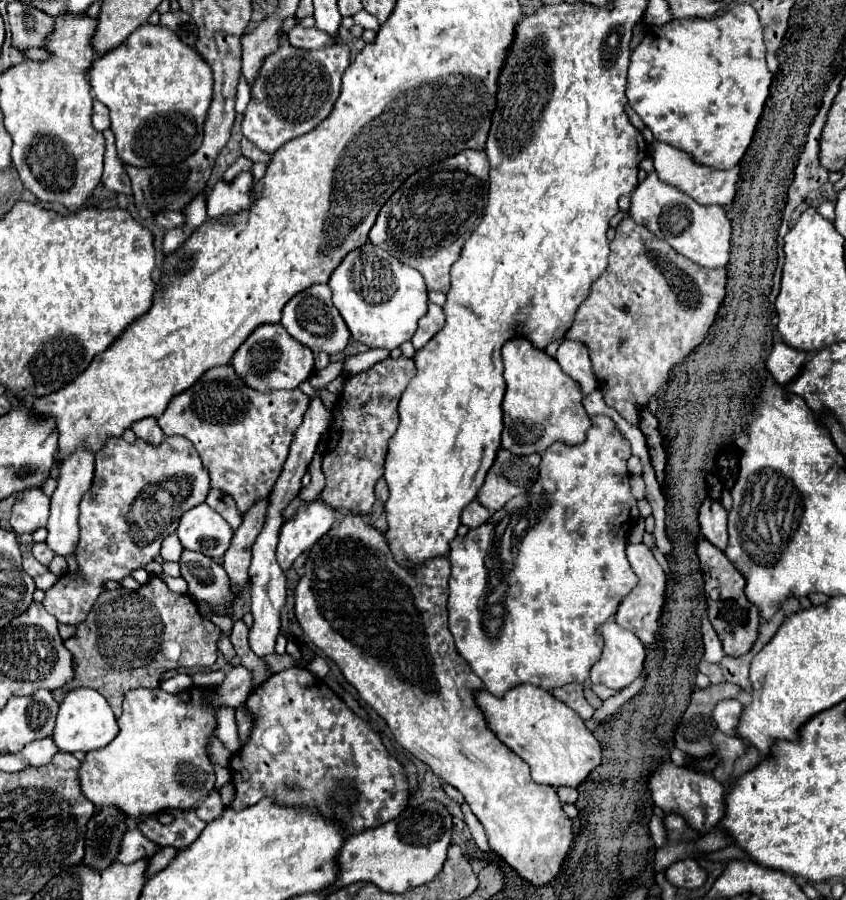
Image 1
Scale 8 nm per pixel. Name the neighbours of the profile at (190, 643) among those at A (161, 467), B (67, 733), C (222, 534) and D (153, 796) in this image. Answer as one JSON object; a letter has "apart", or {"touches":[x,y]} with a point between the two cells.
{"A":{"touches":[91,609]},"B":{"touches":[98,693]},"C":"apart","D":{"touches":[129,691]}}

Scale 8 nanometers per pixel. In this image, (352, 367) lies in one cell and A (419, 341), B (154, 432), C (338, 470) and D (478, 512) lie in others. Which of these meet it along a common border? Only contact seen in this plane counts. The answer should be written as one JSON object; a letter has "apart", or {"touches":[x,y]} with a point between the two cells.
{"A":"apart","B":"apart","C":{"touches":[368,368]},"D":"apart"}

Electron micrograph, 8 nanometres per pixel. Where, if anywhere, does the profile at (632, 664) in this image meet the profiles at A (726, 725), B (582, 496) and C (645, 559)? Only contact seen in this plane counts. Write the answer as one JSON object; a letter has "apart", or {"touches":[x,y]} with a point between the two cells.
{"A":"apart","B":{"touches":[601,647]},"C":{"touches":[630,631]}}

